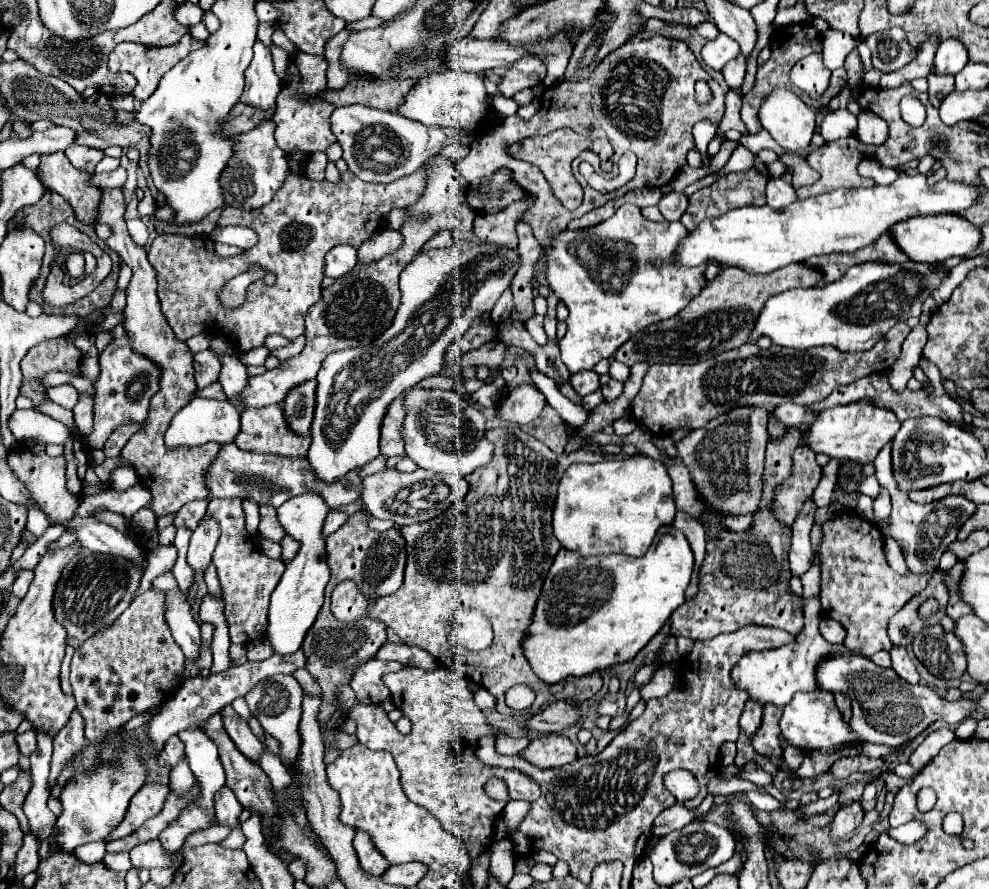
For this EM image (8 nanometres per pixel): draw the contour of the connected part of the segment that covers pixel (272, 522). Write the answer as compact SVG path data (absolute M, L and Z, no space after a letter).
M262 505L260 507L260 525L258 525L258 535L270 541L282 541L282 537L286 535L284 529L280 527L278 519L276 519L276 509L270 505Z

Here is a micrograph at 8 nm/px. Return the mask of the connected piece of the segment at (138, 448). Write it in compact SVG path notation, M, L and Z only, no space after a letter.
M104 189L102 203L98 211L98 221L108 223L112 227L112 237L106 241L110 249L114 249L122 261L132 269L132 279L126 287L126 309L124 309L124 329L130 339L130 349L148 357L154 365L160 367L160 389L150 401L148 417L144 421L144 429L134 433L130 441L122 449L122 457L136 469L140 483L152 493L148 509L154 511L156 517L164 517L168 513L178 513L182 505L188 501L204 499L208 495L204 487L204 469L214 461L220 445L200 445L200 449L168 449L164 445L164 433L172 421L172 417L194 397L198 391L194 383L194 369L192 369L192 351L186 343L176 341L176 335L168 327L162 311L160 301L156 297L156 273L146 259L146 249L138 247L126 229L124 223L124 195L122 189Z

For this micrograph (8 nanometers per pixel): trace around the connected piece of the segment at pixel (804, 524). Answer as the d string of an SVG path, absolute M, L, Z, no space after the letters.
M806 501L804 509L792 525L792 549L790 549L790 571L794 575L804 575L812 567L814 551L810 543L810 529L814 525L814 501Z

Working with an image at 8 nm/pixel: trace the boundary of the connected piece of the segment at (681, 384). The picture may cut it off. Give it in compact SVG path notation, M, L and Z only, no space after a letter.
M906 322L894 325L894 329L890 329L872 351L864 353L840 353L838 349L830 347L794 351L780 345L760 349L756 343L746 343L720 355L718 359L694 365L652 365L644 377L640 393L630 405L630 413L652 433L672 433L682 423L686 423L690 429L704 427L708 421L728 413L728 409L734 407L764 405L766 409L772 409L782 403L810 405L814 401L826 399L838 385L852 383L872 373L888 371L900 357L908 333L910 327Z

